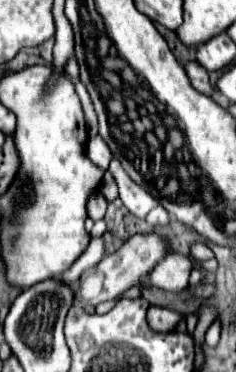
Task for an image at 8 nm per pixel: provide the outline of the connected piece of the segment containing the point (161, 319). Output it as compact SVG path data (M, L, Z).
M150 306L148 308L148 324L156 332L170 332L176 328L180 320L180 312L164 308L164 306Z

